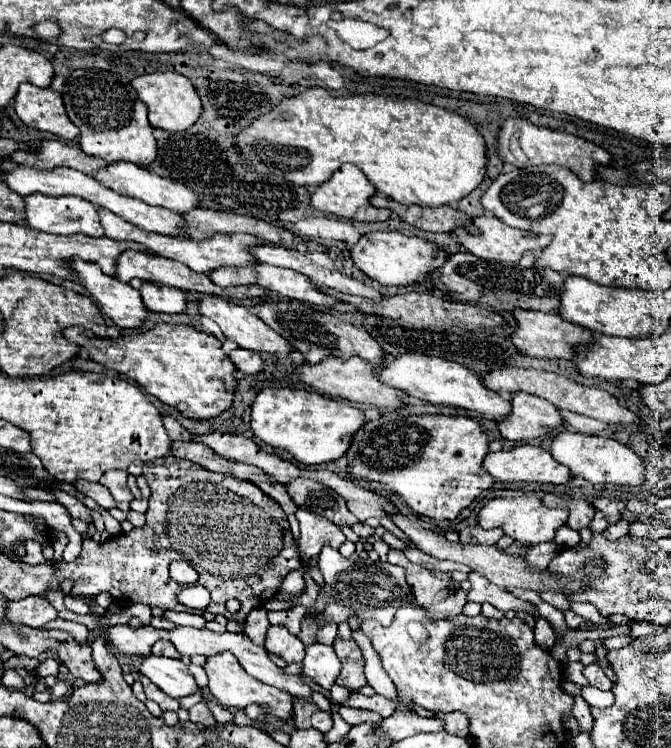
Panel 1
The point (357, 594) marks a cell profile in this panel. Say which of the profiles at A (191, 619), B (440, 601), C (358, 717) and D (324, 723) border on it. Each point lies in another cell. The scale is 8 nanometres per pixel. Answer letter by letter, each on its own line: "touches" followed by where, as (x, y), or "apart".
A: apart
B: touches (405, 579)
C: apart
D: apart

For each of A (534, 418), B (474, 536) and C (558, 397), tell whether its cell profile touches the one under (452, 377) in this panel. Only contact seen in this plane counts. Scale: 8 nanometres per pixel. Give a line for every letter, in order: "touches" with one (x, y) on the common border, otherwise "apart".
A: touches (511, 409)
B: apart
C: touches (487, 386)

